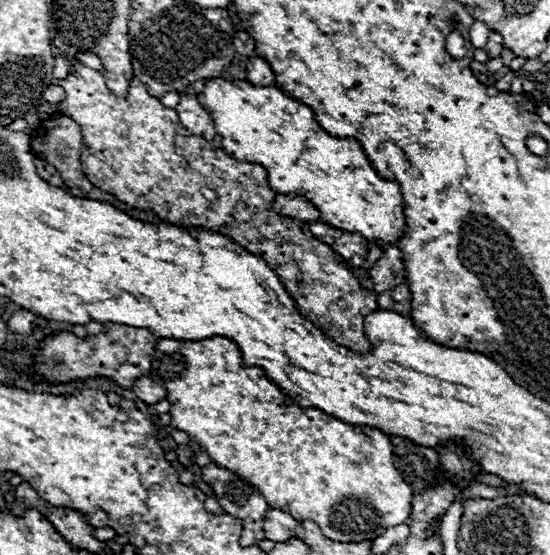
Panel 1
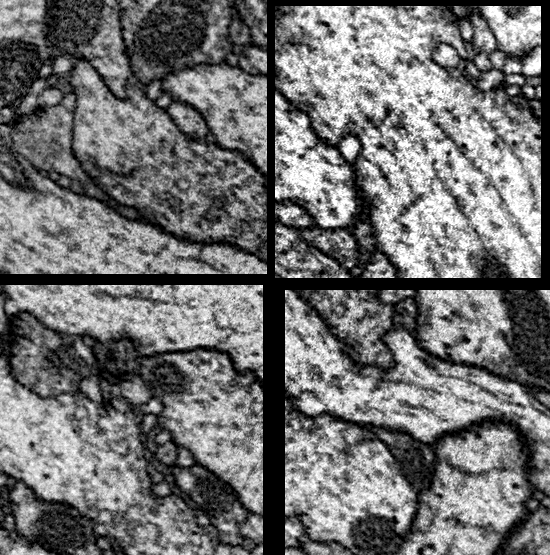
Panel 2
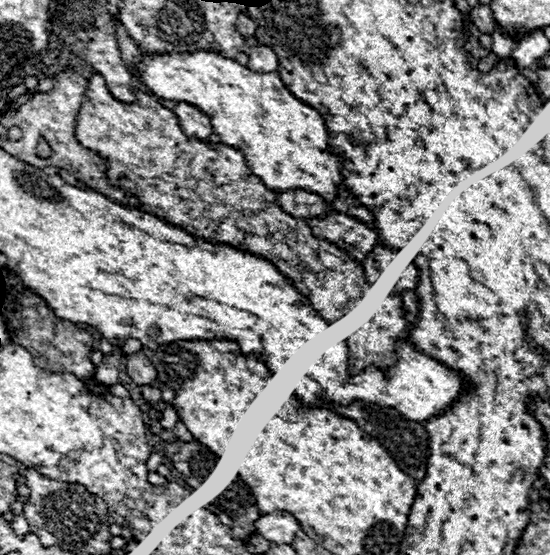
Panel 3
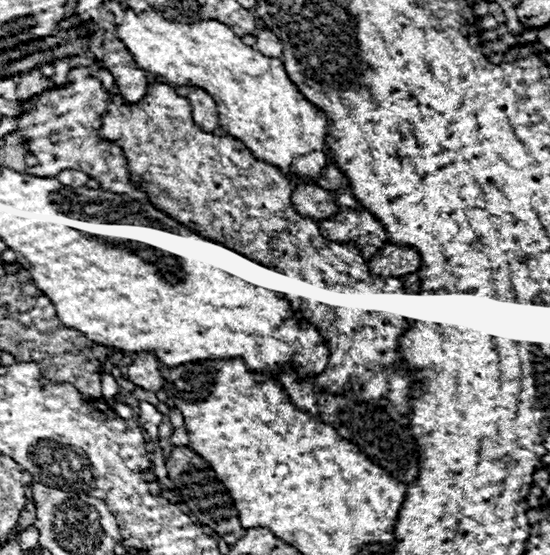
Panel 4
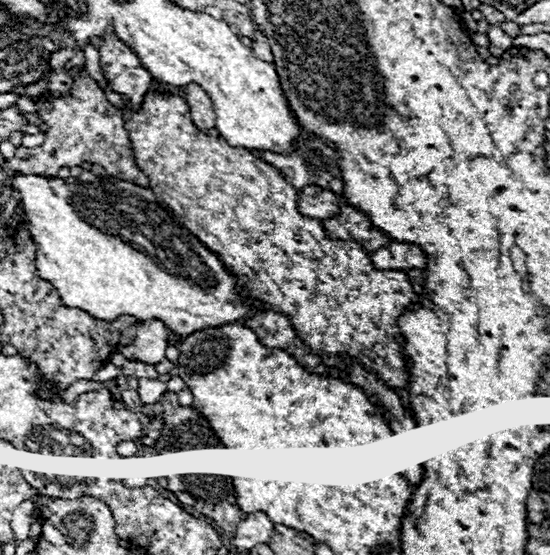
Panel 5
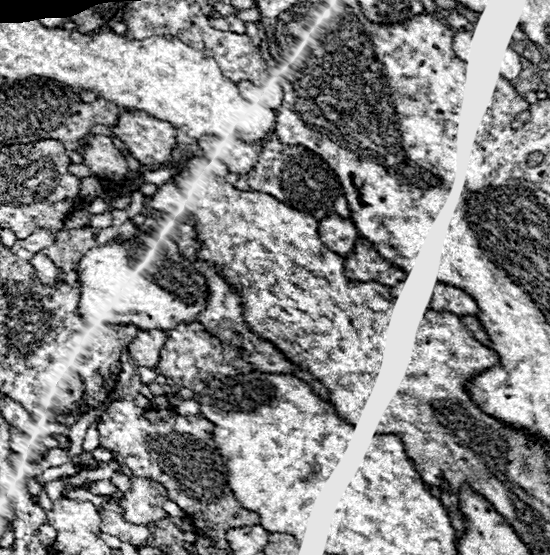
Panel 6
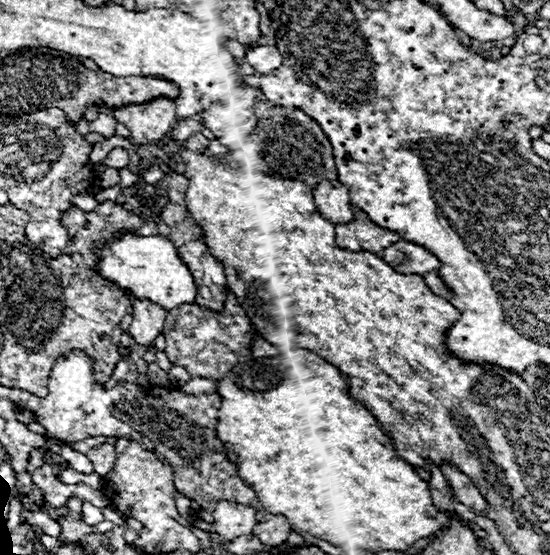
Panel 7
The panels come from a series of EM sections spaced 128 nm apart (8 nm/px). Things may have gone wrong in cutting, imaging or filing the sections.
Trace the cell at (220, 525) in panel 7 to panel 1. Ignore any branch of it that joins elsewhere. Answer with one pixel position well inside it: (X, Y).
(279, 526)

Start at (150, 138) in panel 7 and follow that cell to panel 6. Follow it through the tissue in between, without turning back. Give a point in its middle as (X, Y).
(152, 142)

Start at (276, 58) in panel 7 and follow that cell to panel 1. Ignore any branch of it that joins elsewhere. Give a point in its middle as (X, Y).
(258, 73)

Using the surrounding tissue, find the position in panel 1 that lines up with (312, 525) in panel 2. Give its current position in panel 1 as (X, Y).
(303, 513)

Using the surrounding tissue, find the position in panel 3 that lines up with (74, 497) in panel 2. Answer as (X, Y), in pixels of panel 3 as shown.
(80, 485)

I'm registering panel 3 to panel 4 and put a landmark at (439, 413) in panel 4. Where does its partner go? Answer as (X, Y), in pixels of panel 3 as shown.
(450, 410)

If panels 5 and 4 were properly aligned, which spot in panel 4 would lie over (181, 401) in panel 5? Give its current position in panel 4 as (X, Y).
(180, 426)

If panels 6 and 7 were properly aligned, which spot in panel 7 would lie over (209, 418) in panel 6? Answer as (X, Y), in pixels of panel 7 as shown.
(208, 401)

